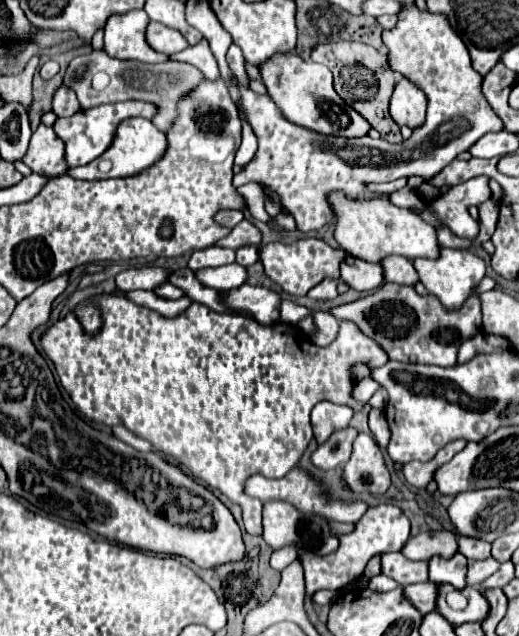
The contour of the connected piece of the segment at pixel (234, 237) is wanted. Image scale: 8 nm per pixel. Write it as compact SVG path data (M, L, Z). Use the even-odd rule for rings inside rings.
M240 221L232 233L220 241L216 241L218 247L228 247L228 249L238 249L242 245L258 245L262 241L260 231L250 223L250 221Z

